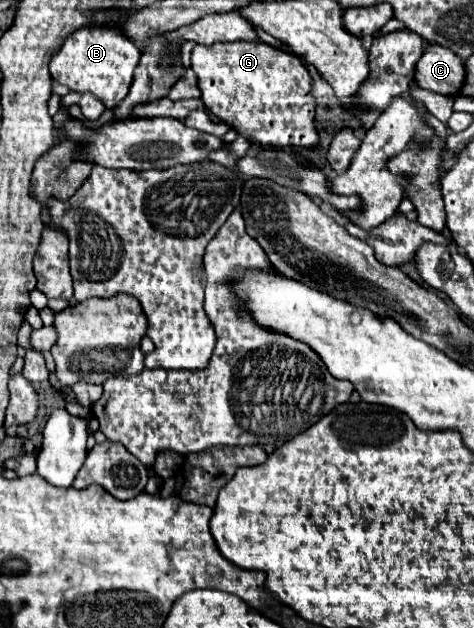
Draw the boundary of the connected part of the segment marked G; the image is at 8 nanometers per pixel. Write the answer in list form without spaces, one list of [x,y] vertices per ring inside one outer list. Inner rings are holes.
[[[227,41],[209,47],[195,45],[191,69],[199,79],[205,107],[253,145],[261,149],[319,147],[315,99],[311,93],[313,81],[297,55],[275,49],[263,41]]]

